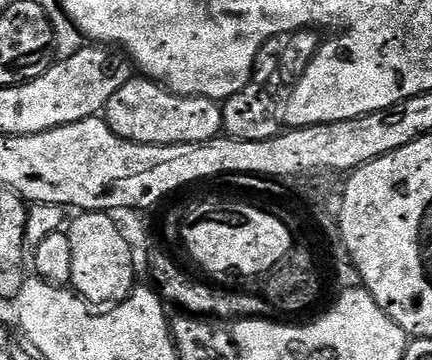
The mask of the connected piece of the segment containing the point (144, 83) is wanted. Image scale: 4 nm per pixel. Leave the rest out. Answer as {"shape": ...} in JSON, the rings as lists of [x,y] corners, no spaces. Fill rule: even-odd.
{"shape":[[[132,77],[109,97],[105,118],[117,137],[158,147],[204,143],[220,138],[223,129],[223,108],[216,100],[202,99],[200,95],[175,95],[162,83],[146,77]]]}

